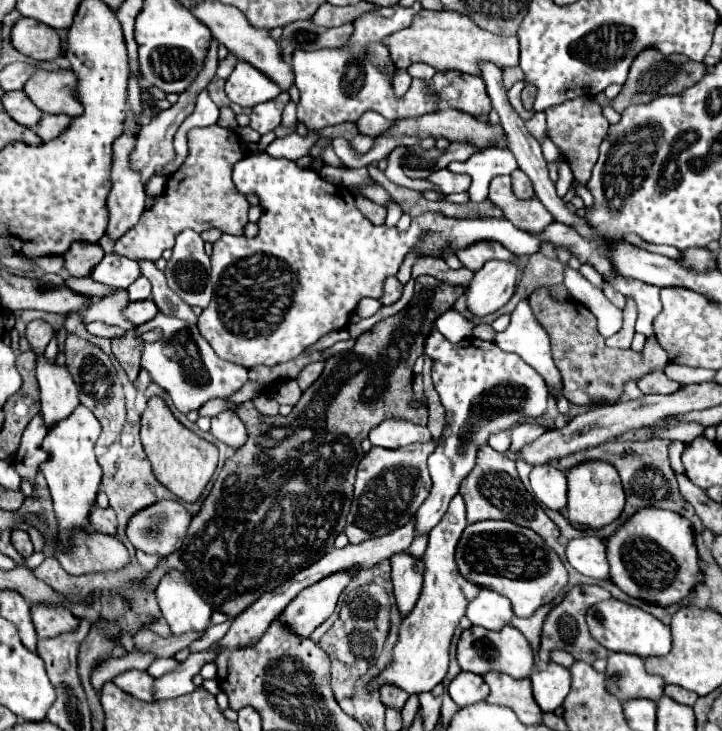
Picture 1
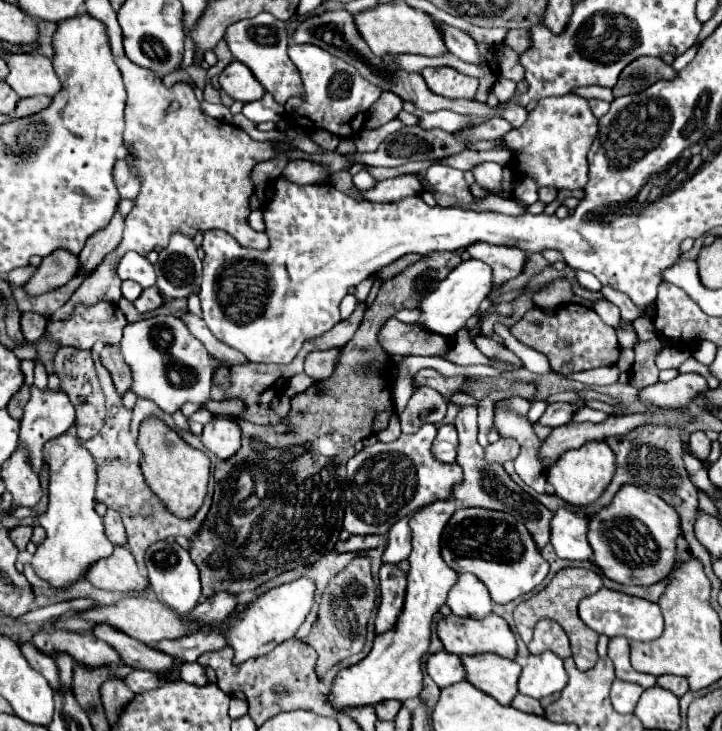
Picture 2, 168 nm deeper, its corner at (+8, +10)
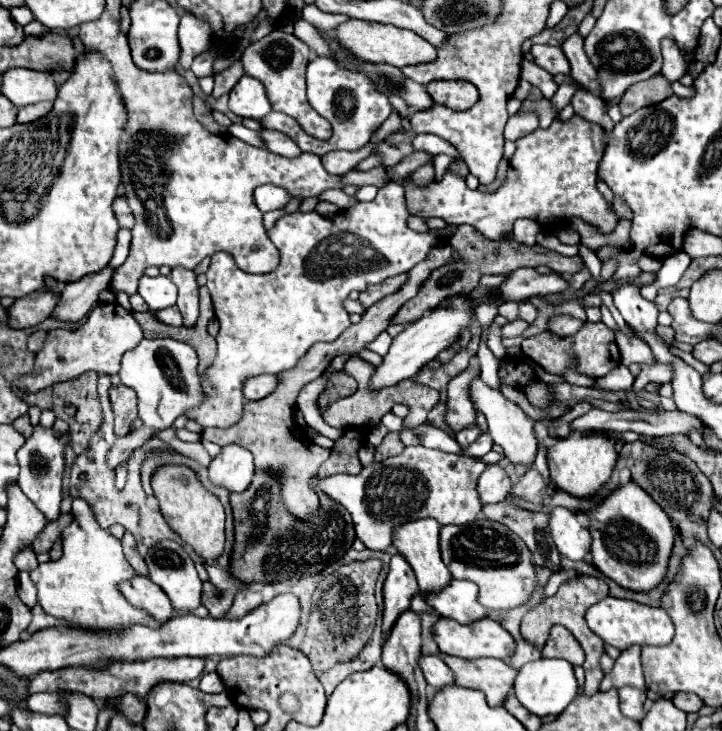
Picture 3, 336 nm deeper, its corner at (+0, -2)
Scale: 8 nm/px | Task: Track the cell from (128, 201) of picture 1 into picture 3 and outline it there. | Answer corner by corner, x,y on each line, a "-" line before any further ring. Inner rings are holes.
110,268
104,272
98,272
96,276
86,276
84,280
78,280
76,284
66,284
62,290
62,298
52,310
52,318
60,322
80,322
90,306
98,302
98,294
108,288
112,278

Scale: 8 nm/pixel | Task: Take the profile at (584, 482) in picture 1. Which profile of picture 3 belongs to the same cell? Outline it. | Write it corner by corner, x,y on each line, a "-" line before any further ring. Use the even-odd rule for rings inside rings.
570,430
566,438
558,438
554,446
548,448
548,468
550,478
556,488
576,496
576,498
590,498
612,474
616,464
616,438
604,432
578,432

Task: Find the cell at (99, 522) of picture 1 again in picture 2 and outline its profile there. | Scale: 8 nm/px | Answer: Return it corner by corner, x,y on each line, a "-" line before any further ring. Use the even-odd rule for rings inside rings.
112,508
106,510
106,514
102,516
104,520
104,532
108,536
108,540
112,544
126,544
126,532
124,532
124,526
122,526
122,520
120,520
120,514

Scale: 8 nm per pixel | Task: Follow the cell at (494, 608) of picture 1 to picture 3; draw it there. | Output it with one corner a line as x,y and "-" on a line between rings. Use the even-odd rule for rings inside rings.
452,578
442,590
422,594
426,604
440,616
452,618
460,624
470,624
486,616
486,608
476,600
476,584

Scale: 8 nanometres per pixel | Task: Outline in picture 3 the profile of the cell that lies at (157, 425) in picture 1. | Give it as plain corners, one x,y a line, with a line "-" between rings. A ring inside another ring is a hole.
164,466
158,468
152,476
152,488
154,496
160,502
160,510
168,526
182,538
184,544
190,546
204,562
216,560
224,552
224,508
220,500
210,494
196,474
190,468
184,466

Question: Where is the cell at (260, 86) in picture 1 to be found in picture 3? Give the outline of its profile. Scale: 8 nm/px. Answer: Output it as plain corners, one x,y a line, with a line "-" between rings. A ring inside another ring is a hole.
246,74
232,88
228,106
236,116
254,118
254,120
260,120
262,116
266,116
272,110
264,84
258,78
252,78

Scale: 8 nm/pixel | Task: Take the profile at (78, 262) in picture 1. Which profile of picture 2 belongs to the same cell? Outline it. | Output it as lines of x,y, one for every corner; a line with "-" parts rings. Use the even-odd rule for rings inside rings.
58,248
58,252
52,252
42,260
38,272
28,280
26,290
32,296
44,294
72,280
78,270
80,270
80,258
64,248

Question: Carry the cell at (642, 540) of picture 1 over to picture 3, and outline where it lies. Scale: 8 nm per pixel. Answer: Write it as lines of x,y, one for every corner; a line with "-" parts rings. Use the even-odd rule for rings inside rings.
634,480
614,488
596,508
588,510
592,536
592,564
616,584
648,592
664,578
674,544
674,526
668,514

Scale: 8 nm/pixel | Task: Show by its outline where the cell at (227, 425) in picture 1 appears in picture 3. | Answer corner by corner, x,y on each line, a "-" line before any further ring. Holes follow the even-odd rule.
240,446
222,448
222,452
210,462
208,476
214,486
226,488
228,492
244,492
254,476
252,454

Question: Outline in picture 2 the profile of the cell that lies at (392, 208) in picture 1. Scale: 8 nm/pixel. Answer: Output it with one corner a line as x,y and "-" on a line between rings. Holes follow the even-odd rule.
358,172
358,174
354,174
354,176
352,176
352,182
354,182
354,186
356,186
358,190
362,190
362,192
368,192
368,190
372,190
372,188
378,184
378,180
376,180
372,174
368,174
368,172

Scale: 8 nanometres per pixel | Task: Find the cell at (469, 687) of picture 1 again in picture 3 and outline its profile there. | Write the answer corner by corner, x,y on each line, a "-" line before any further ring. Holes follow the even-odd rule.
420,656
418,660
426,682
432,688
444,688
448,684
454,684
452,680
452,670
444,664
444,660
440,656

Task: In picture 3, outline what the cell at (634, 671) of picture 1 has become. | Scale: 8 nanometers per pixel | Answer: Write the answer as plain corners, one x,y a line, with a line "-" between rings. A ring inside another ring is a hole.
630,646
626,650
622,650
622,654
616,660
612,672
608,676
604,676
598,692
608,692
610,688
622,688
622,686
644,688
640,646

